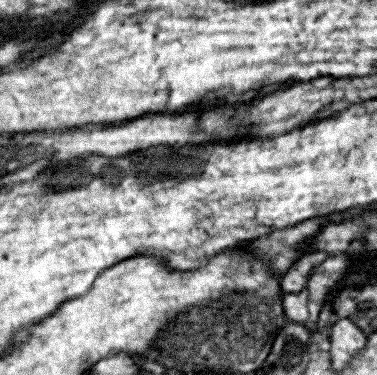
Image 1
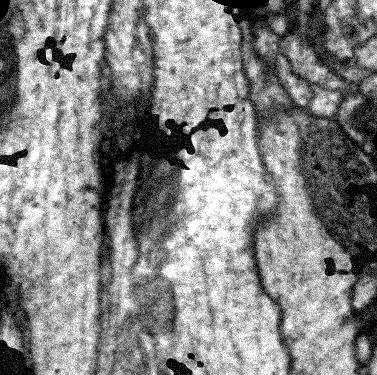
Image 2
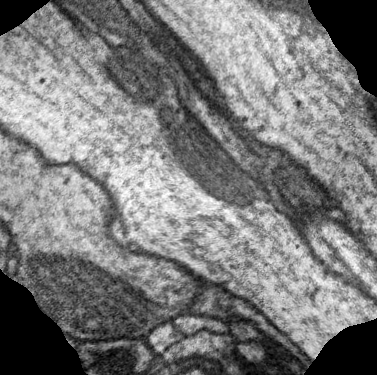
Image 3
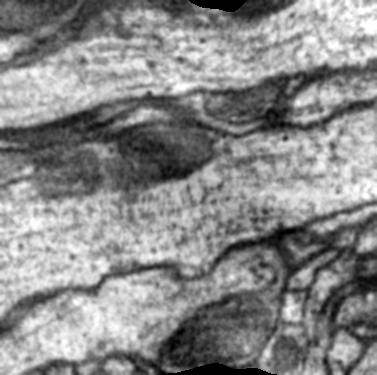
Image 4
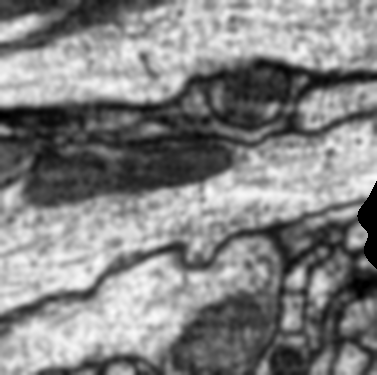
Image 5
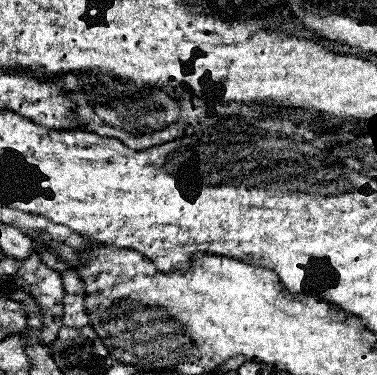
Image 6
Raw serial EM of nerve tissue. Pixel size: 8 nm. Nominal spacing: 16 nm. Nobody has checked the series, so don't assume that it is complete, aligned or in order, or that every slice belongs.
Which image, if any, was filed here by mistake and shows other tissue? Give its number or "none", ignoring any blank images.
none

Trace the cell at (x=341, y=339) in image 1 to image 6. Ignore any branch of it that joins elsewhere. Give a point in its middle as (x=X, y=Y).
(x=7, y=356)

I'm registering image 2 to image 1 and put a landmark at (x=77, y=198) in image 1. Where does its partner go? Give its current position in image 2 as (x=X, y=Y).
(x=181, y=296)

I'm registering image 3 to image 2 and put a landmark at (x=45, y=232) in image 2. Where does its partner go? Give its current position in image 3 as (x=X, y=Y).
(x=264, y=56)

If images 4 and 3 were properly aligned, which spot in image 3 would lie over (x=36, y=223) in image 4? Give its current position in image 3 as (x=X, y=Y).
(x=72, y=78)

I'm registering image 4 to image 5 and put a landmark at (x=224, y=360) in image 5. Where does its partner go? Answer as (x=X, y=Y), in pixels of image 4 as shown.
(x=228, y=350)

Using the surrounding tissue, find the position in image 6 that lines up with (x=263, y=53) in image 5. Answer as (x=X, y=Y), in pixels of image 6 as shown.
(x=105, y=67)

